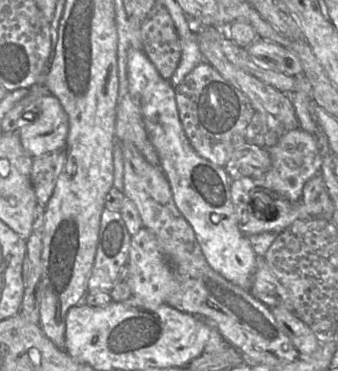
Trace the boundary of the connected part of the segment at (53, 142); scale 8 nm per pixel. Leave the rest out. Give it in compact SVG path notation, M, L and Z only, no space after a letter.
M42 96L36 100L36 107L35 119L17 130L24 149L33 158L63 150L69 132L68 115L58 98Z

